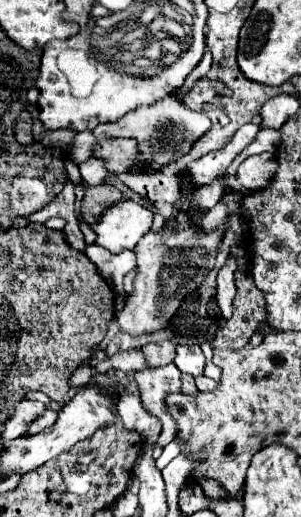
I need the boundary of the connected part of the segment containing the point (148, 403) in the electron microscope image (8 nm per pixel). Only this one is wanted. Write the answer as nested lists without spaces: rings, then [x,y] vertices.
[[[169,364],[169,366],[155,368],[155,370],[135,372],[135,380],[137,380],[139,392],[141,392],[141,406],[149,414],[157,416],[163,424],[163,433],[154,447],[165,447],[175,439],[175,434],[179,430],[177,420],[169,414],[165,398],[173,390],[181,392],[181,372],[177,370],[175,364]]]

